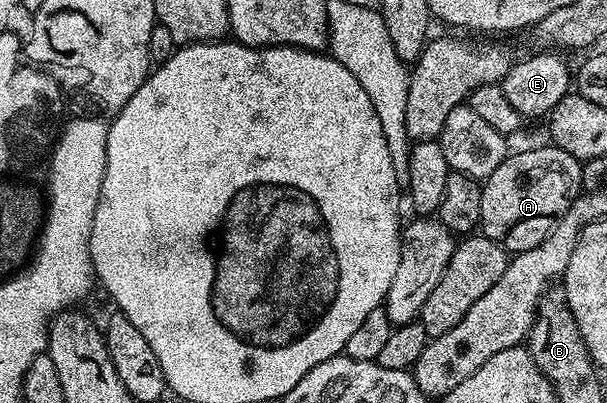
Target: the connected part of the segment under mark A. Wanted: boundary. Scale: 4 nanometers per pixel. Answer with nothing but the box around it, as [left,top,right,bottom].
[480,145,582,253]

